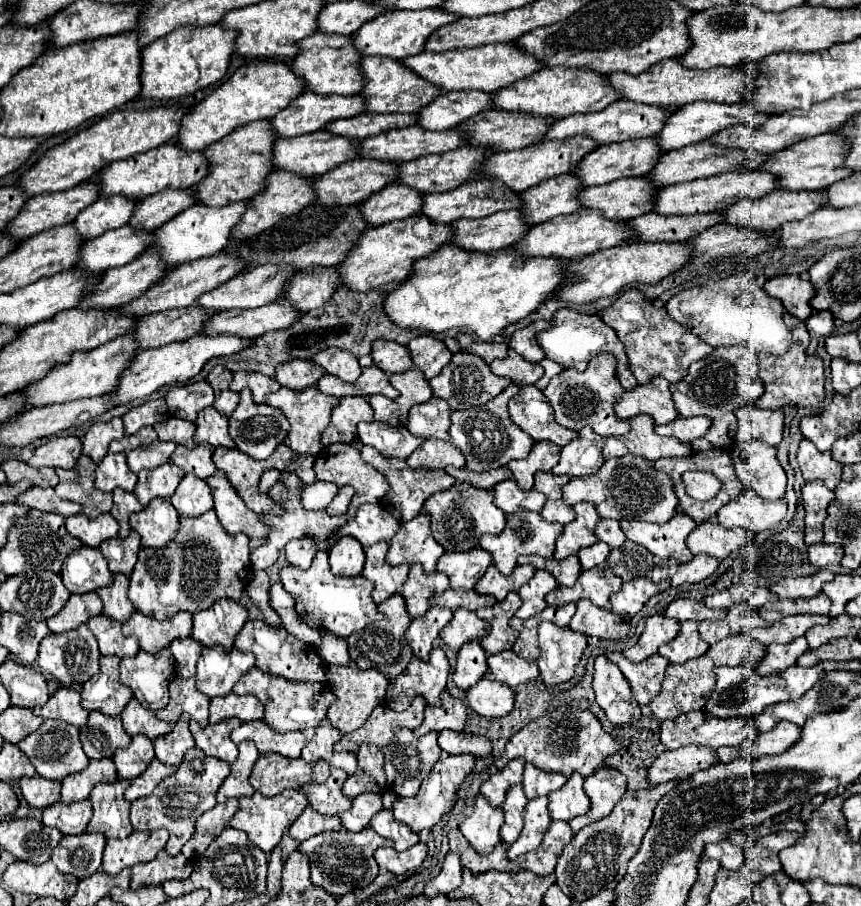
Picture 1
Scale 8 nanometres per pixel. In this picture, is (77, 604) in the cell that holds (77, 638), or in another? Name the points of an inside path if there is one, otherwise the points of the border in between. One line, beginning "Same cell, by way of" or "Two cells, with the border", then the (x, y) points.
Two cells, with the border (51, 632), (55, 634), (67, 633), (72, 629), (77, 629), (80, 625), (86, 624)

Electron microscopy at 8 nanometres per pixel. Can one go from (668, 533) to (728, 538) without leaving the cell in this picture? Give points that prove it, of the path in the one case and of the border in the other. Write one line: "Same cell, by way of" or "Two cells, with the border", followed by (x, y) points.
Two cells, with the border (695, 556), (692, 555), (691, 549), (687, 546), (687, 538), (690, 536), (690, 533), (692, 533), (692, 531), (696, 529), (697, 524)

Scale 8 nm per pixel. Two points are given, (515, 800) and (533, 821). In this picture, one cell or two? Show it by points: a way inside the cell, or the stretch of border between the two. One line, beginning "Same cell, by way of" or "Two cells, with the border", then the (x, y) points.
Two cells, with the border (506, 845), (515, 843), (516, 839), (520, 836), (524, 826), (524, 809), (529, 800)

